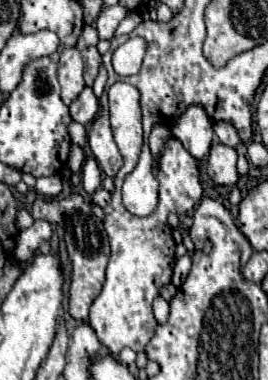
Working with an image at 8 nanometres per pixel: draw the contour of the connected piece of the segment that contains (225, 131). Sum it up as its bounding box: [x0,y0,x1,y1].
[213,123,239,147]

